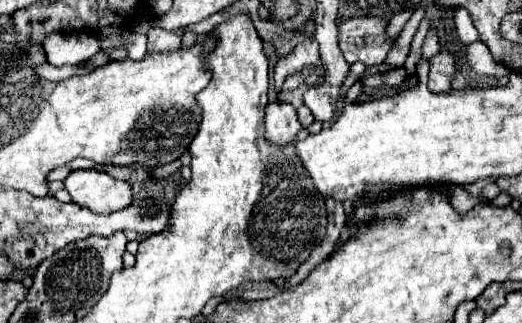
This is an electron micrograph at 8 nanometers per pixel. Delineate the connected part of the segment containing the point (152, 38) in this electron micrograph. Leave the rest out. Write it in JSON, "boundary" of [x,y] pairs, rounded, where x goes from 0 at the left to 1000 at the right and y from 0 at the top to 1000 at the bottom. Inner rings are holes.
{"boundary":[[[301,87],[301,93],[285,93],[282,105],[282,155],[285,161],[312,161],[312,155],[335,155],[347,142],[347,111],[351,111],[351,93],[339,93],[339,99],[320,99],[312,87]]]}

